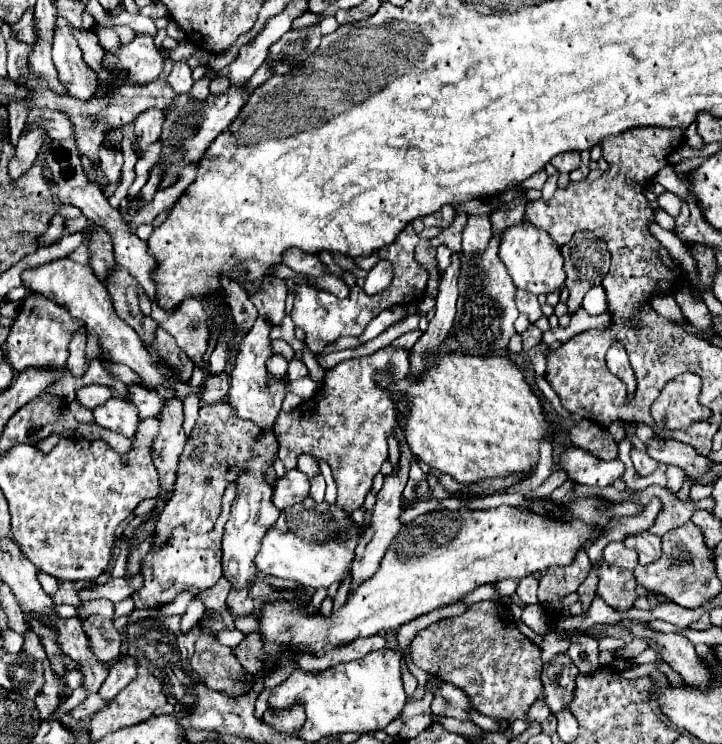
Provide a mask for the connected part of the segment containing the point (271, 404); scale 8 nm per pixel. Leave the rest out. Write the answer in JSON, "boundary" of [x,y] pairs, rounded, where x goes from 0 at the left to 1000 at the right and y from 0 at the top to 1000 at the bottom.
{"boundary":[[[360,425],[355,430],[355,435],[349,438],[349,444],[338,452],[335,462],[332,462],[332,470],[330,470],[330,478],[327,478],[327,489],[324,489],[324,497],[321,497],[321,511],[319,511],[319,527],[316,527],[316,540],[321,546],[327,546],[327,554],[332,562],[338,565],[349,565],[355,567],[366,581],[371,581],[385,556],[388,556],[388,546],[391,546],[391,538],[396,532],[396,527],[402,526],[413,527],[417,536],[432,535],[438,524],[438,513],[432,512],[427,507],[410,511],[404,515],[403,522],[396,520],[393,513],[385,513],[380,508],[374,508],[368,503],[368,484],[377,478],[377,470],[374,470],[374,444],[377,444],[377,435]]]}

